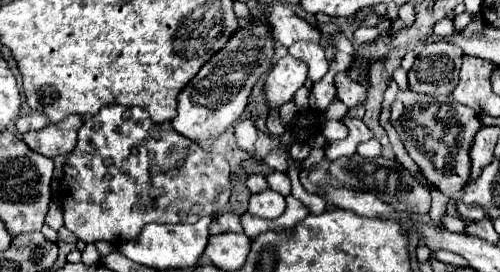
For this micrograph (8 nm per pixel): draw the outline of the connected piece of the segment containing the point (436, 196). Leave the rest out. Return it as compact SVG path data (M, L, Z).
M433 190L432 192L432 206L429 212L430 218L432 218L432 222L434 222L434 226L438 226L438 228L444 228L444 222L442 222L442 218L448 214L447 205L452 204L454 208L456 208L456 202L453 199L448 199L440 190Z

